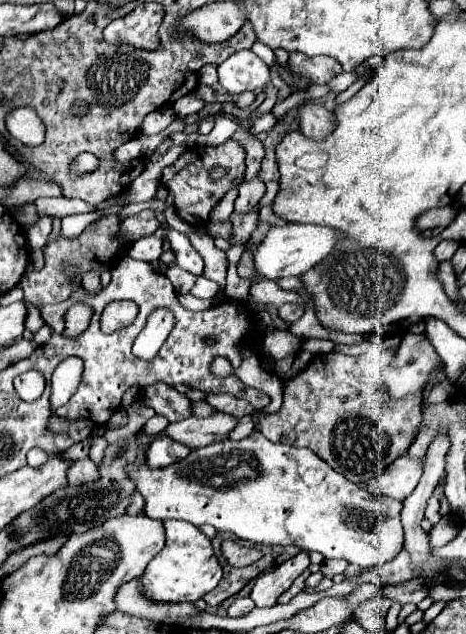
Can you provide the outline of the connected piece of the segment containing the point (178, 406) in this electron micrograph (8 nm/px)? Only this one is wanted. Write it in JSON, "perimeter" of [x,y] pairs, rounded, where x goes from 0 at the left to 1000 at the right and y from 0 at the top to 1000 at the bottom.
{"perimeter":[[[333,604],[315,610],[303,623],[303,632],[328,642],[341,655],[354,655],[363,664],[388,664],[414,655],[410,632],[354,604]]]}

